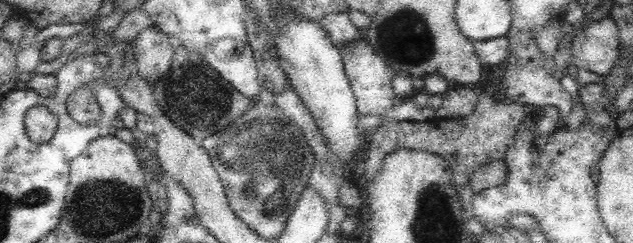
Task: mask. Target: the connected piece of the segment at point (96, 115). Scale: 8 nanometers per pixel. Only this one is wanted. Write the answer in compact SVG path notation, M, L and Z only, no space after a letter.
M96 84L77 88L68 96L66 107L69 115L80 124L95 124L100 119L100 107L94 94Z

